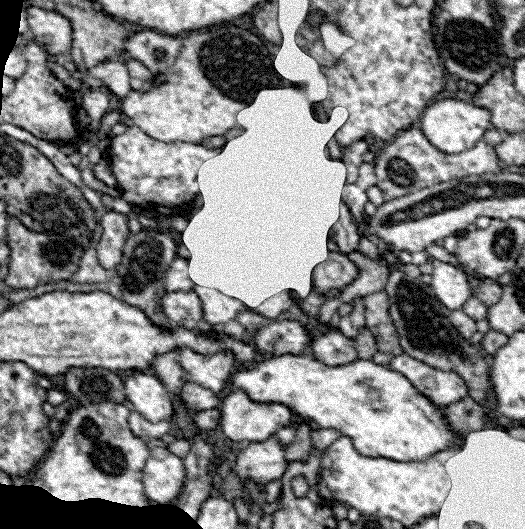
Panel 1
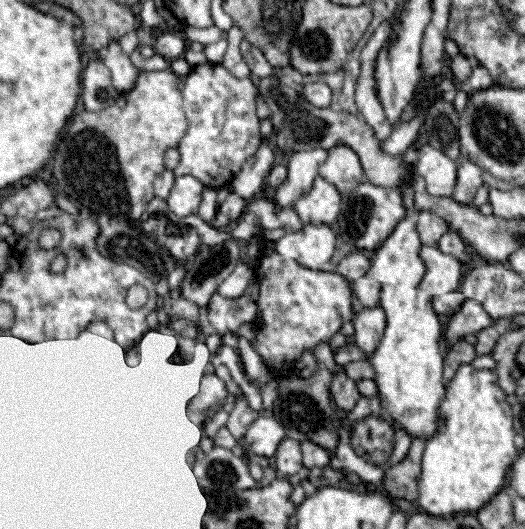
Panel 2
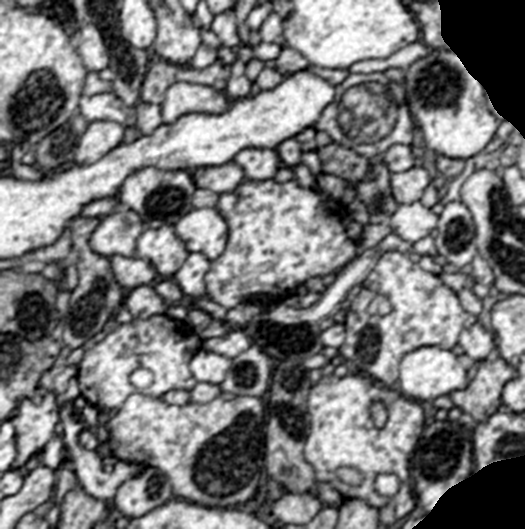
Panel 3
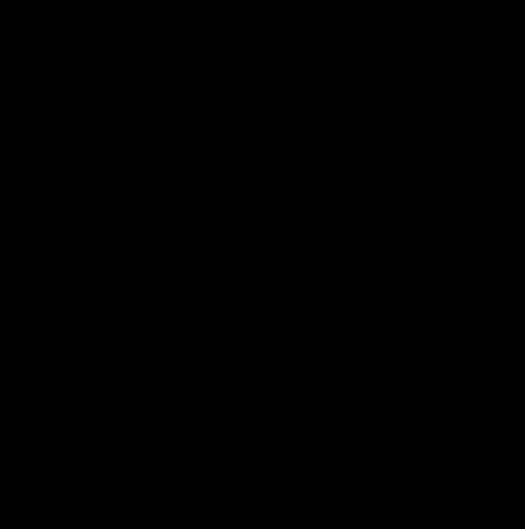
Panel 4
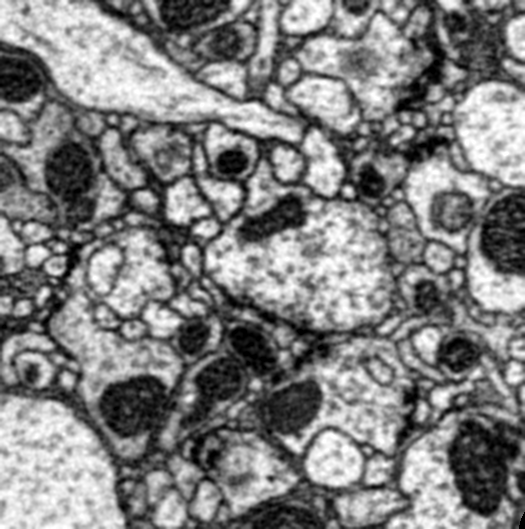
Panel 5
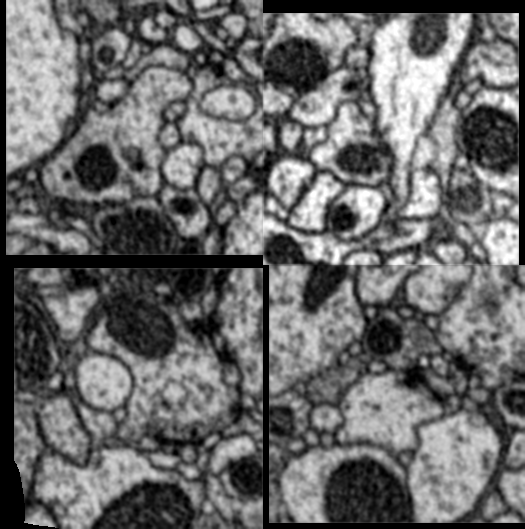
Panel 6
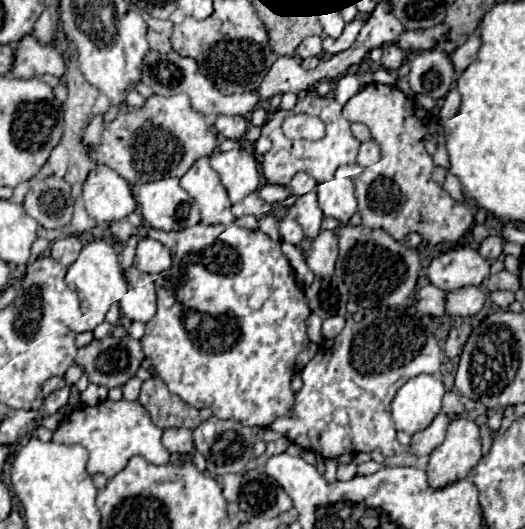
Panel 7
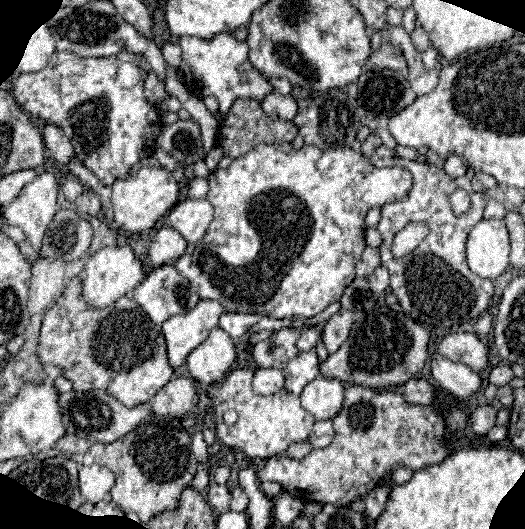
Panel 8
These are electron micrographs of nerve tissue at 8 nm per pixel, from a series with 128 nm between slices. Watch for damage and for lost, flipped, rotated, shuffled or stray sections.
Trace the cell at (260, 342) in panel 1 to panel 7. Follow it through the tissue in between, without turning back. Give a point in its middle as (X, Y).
(150, 256)

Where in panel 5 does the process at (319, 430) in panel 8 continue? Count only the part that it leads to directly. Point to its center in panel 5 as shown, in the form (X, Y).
(133, 329)

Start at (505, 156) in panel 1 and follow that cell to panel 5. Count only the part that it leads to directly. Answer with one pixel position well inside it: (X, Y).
(380, 469)

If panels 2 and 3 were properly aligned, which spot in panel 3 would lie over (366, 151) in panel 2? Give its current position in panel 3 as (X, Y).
(101, 214)

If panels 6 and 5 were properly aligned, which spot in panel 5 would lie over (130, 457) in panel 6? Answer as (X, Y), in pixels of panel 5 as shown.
(408, 455)

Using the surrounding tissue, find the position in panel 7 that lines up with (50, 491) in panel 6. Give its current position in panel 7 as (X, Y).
(462, 519)

